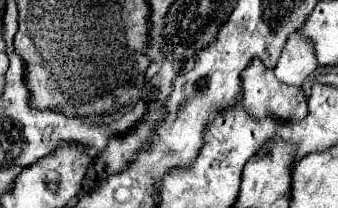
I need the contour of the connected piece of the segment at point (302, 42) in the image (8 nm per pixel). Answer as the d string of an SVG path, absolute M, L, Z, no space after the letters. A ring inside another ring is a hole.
M297 30L291 32L289 40L283 46L281 58L275 66L275 76L283 80L285 84L295 84L301 86L303 80L317 68L317 58L315 58L315 48L307 36Z

